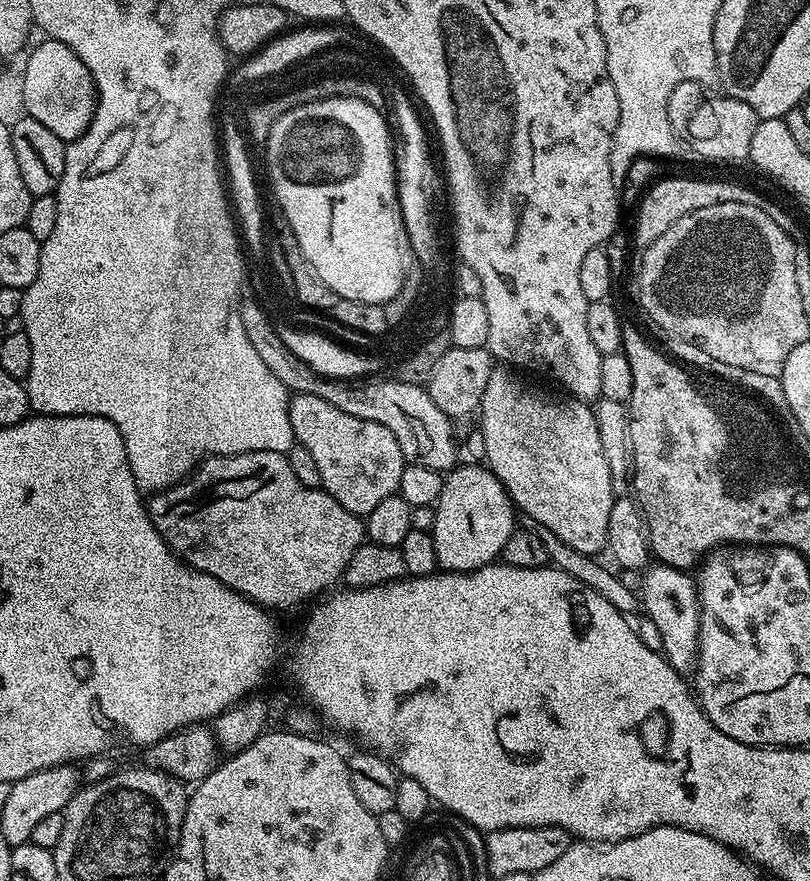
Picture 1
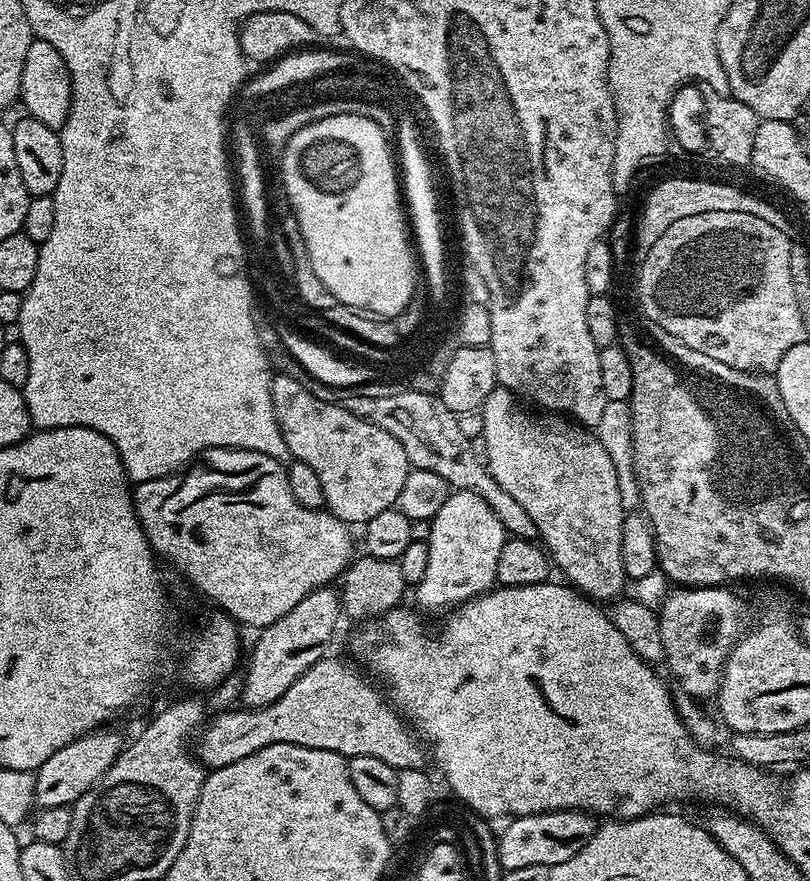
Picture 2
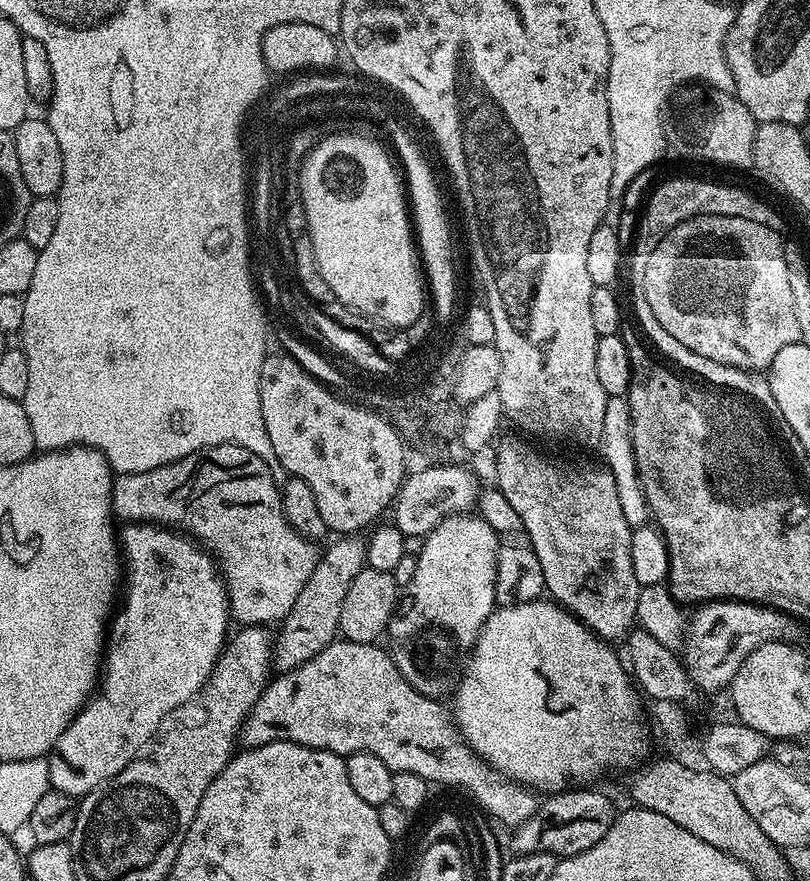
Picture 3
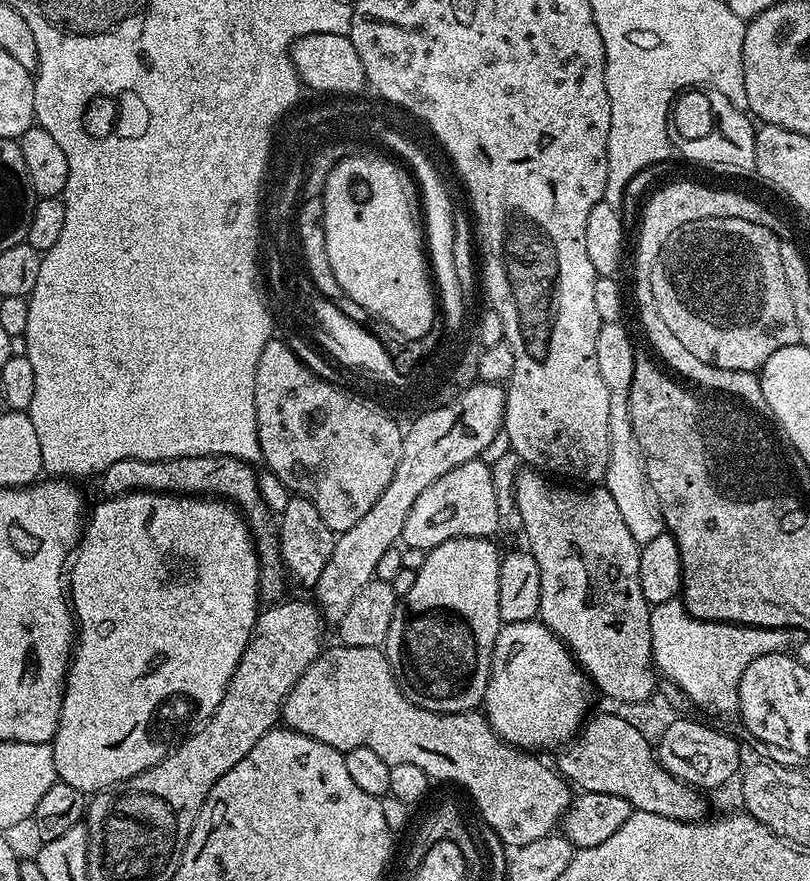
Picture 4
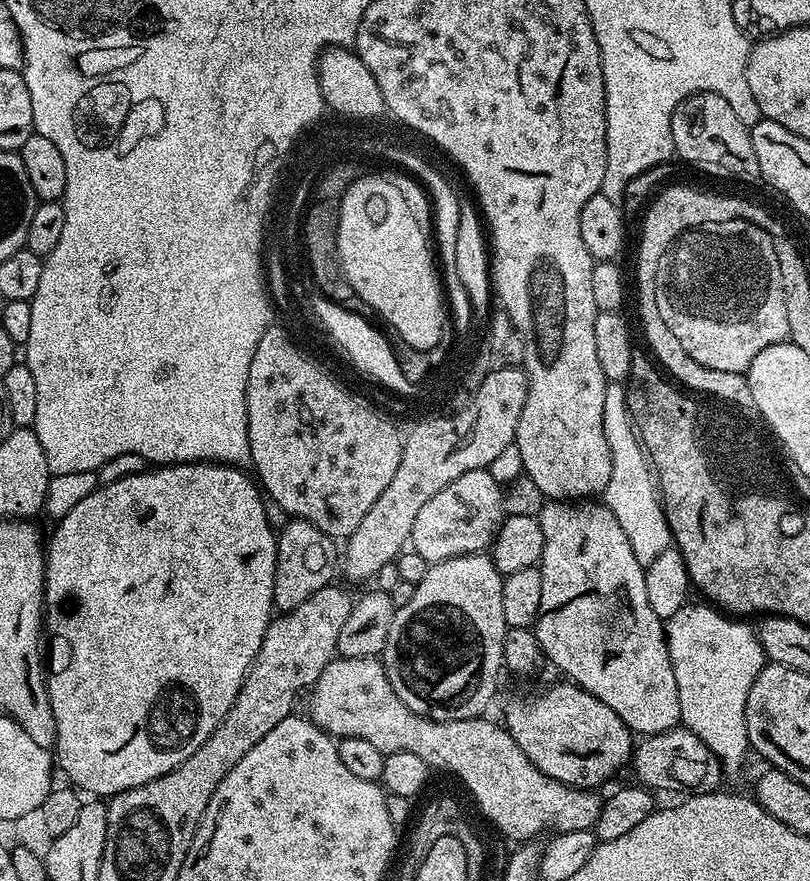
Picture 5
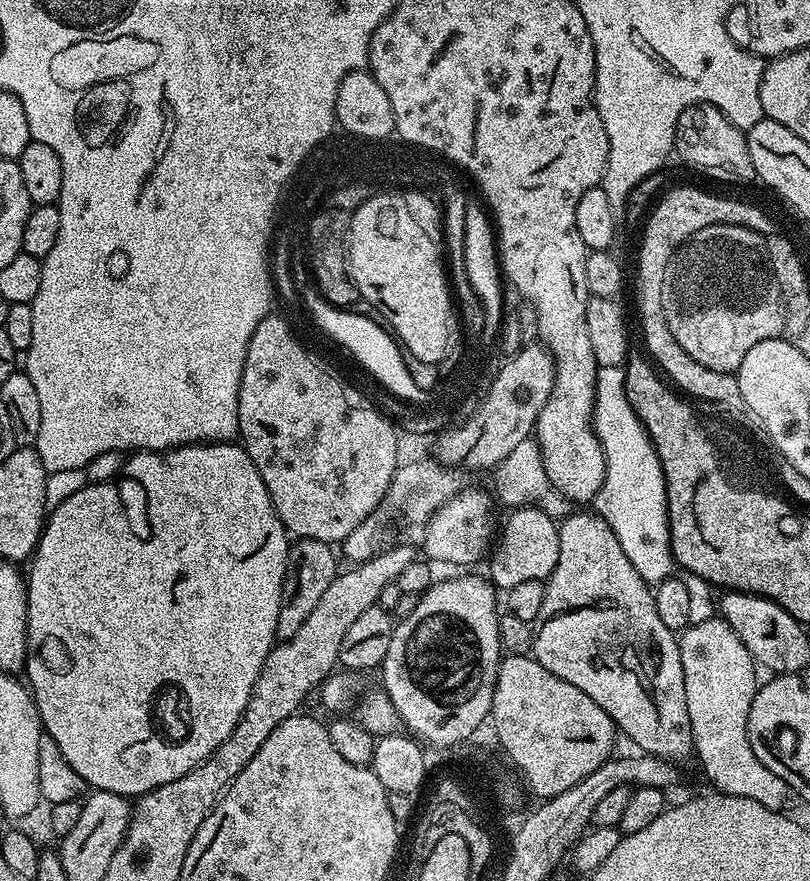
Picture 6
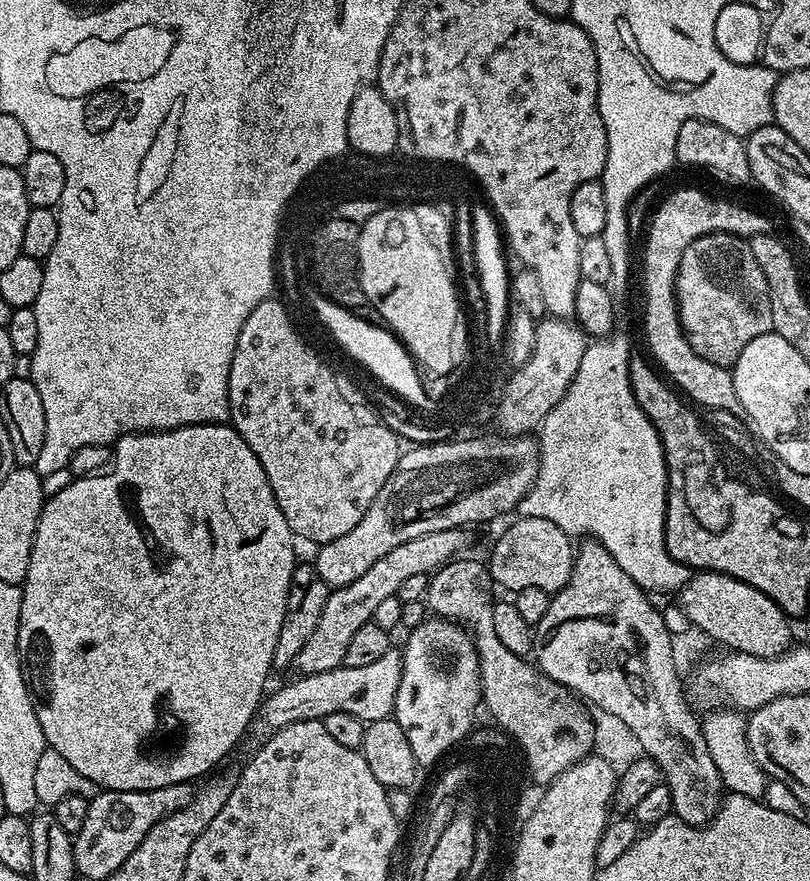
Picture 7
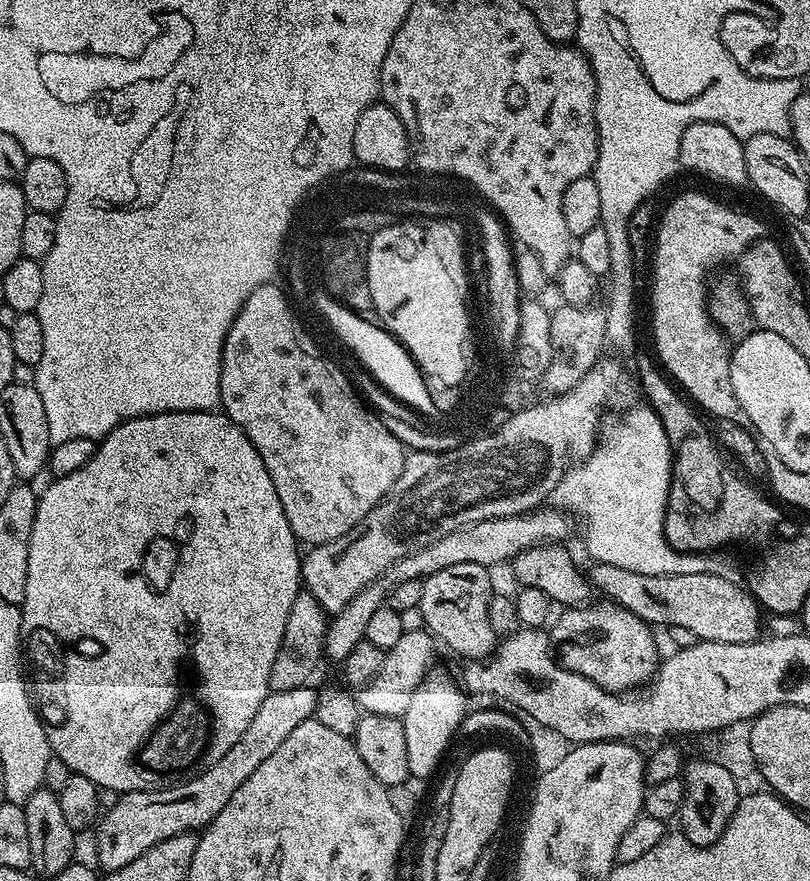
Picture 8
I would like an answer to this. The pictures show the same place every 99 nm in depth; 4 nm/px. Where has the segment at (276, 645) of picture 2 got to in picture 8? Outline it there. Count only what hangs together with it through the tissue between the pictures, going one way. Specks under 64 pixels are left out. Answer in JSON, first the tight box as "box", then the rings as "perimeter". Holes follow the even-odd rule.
{"box":[542,303,607,394],"perimeter":[[[561,303],[559,307],[551,309],[552,361],[542,377],[543,386],[545,384],[552,394],[571,392],[574,386],[578,386],[578,382],[582,382],[582,378],[586,378],[589,370],[600,363],[602,359],[600,351],[606,348],[604,335],[607,311],[603,307],[579,308],[566,303]]]}

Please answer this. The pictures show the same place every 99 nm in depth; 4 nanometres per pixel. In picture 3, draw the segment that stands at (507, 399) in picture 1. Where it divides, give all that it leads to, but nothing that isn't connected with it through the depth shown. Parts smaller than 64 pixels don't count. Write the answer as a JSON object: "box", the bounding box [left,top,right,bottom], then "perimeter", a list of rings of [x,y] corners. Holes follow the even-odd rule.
{"box":[495,439,642,641],"perimeter":[[[527,439],[524,440],[504,440],[495,445],[497,450],[497,482],[495,487],[506,496],[506,501],[510,502],[514,510],[518,512],[518,517],[521,518],[523,531],[526,535],[528,534],[528,537],[526,537],[527,543],[534,550],[534,554],[538,554],[538,562],[542,562],[542,574],[546,578],[544,587],[547,595],[567,612],[573,612],[601,640],[623,641],[637,623],[636,611],[638,610],[642,586],[638,582],[638,578],[634,578],[634,562],[630,562],[630,538],[633,529],[626,522],[626,517],[622,514],[622,505],[618,503],[618,486],[614,486],[614,474],[610,474],[610,470],[599,463],[597,463],[598,465],[567,464],[564,460],[551,460],[550,457],[543,456],[538,449],[531,448],[527,444],[527,442],[529,443]]]}

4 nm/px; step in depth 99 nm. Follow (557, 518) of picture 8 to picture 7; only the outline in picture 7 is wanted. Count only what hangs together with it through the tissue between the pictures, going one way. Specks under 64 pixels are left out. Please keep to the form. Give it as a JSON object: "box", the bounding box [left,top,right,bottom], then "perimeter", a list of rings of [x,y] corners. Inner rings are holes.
{"box":[295,527,472,676],"perimeter":[[[467,527],[451,528],[434,530],[434,534],[422,534],[422,538],[410,538],[410,542],[402,542],[402,546],[378,558],[378,562],[374,562],[362,578],[354,578],[354,582],[346,586],[331,589],[326,598],[326,610],[322,610],[322,618],[318,618],[318,626],[314,626],[314,634],[310,634],[306,646],[298,650],[295,671],[309,676],[341,667],[354,634],[370,623],[374,609],[385,598],[397,595],[406,578],[414,574],[431,574],[442,565],[463,557],[467,553],[464,551],[472,544],[472,536],[468,532],[471,531]]]}

